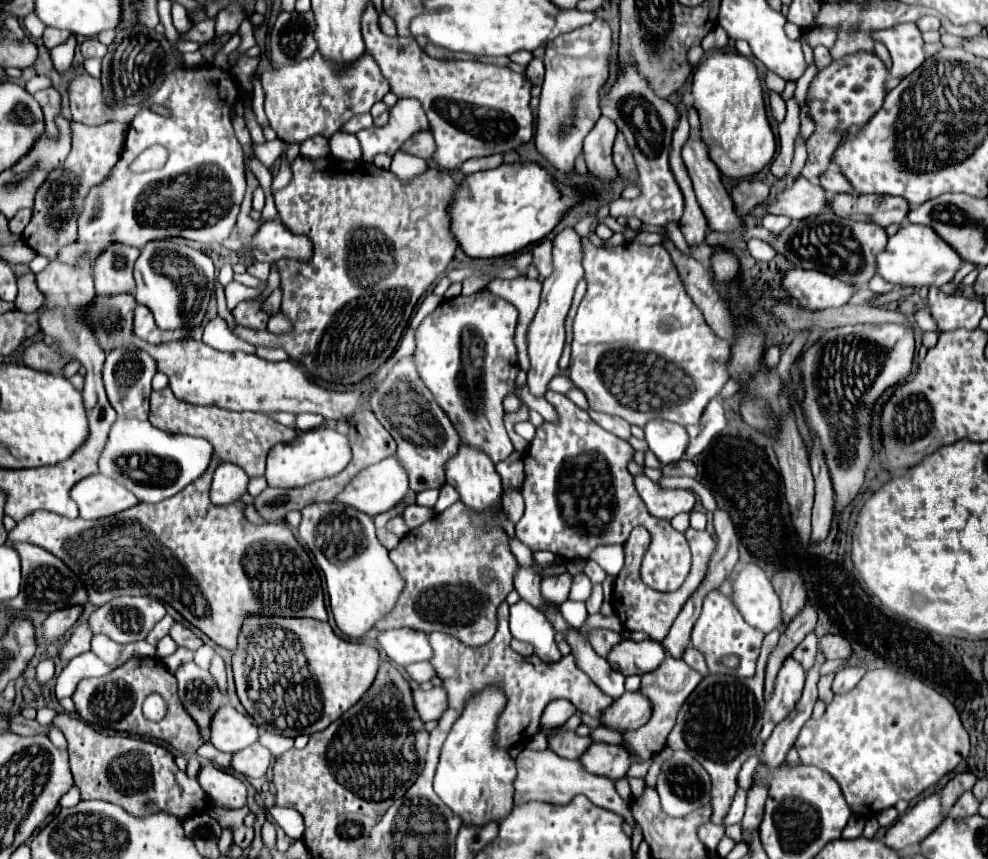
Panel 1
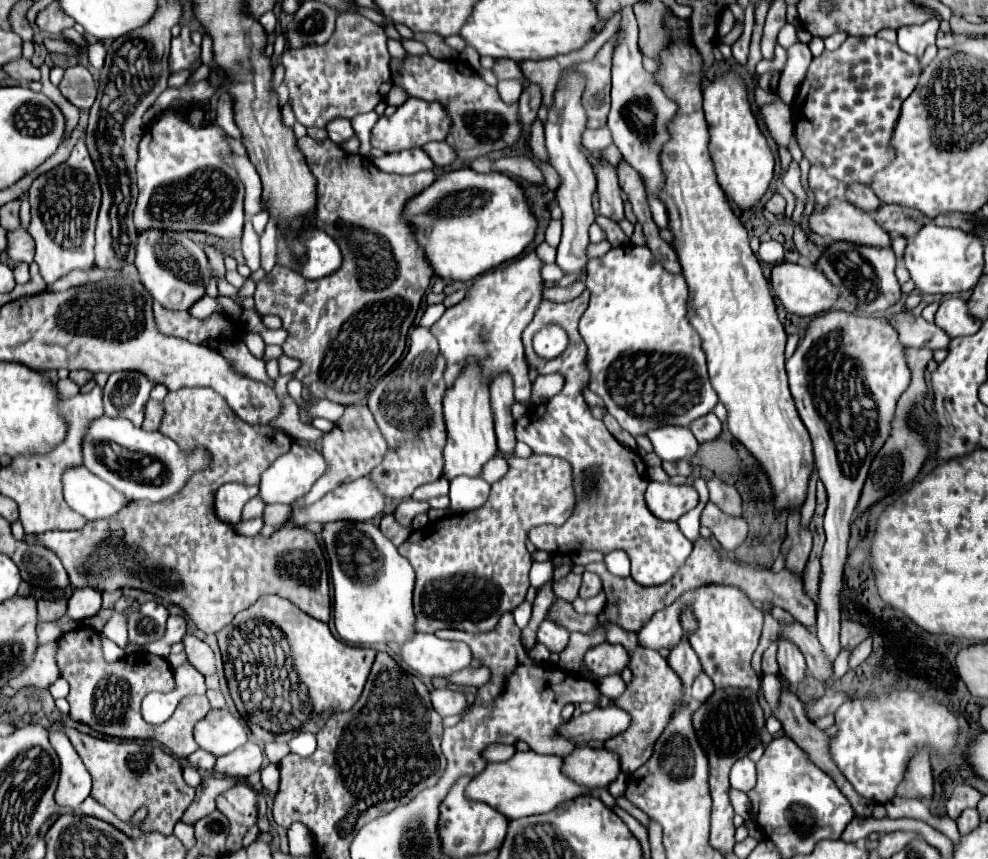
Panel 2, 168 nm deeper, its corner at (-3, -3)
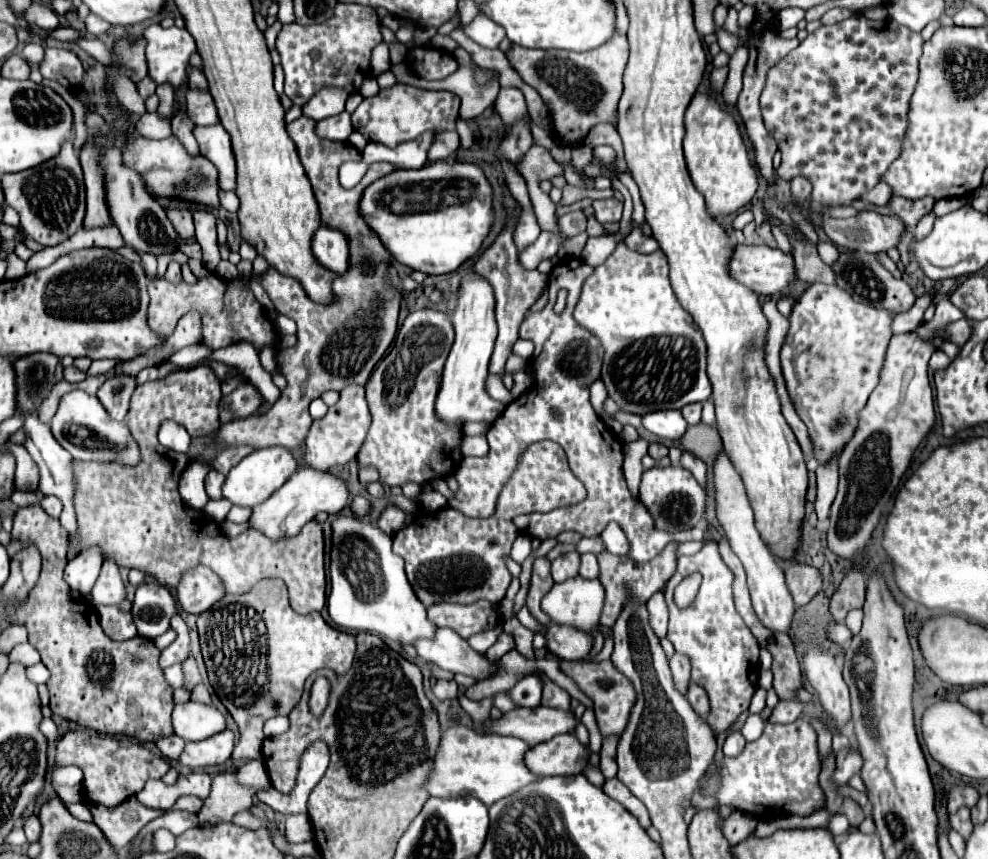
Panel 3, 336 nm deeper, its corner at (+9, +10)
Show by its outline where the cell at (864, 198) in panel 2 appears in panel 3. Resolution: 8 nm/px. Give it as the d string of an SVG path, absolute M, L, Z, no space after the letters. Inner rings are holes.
M877 183L871 191L865 193L865 201L873 205L887 205L891 199L891 189L885 183Z

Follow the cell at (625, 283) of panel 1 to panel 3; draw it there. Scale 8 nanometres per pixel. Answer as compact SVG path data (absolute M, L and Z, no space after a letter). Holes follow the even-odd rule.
M619 241L605 263L597 265L587 277L581 297L573 309L573 319L593 333L603 347L601 381L621 411L645 415L661 409L681 409L689 403L705 401L711 395L711 383L705 373L705 343L693 319L679 307L669 283L669 261L659 249L643 255L631 251L625 241Z

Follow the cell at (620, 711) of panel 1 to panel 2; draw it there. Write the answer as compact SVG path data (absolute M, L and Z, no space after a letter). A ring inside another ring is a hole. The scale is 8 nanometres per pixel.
M609 704L607 708L595 708L589 714L571 718L559 728L561 736L569 736L573 744L587 744L589 740L607 740L629 728L631 718L627 712Z

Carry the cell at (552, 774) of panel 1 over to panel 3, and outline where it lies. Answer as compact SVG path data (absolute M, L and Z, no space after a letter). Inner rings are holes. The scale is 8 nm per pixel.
M463 725L449 727L443 733L443 745L439 745L439 757L427 781L427 791L431 797L477 797L481 803L491 807L495 801L505 799L519 791L521 787L535 783L539 777L531 773L525 765L525 753L531 749L529 743L517 737L505 735L479 735Z

